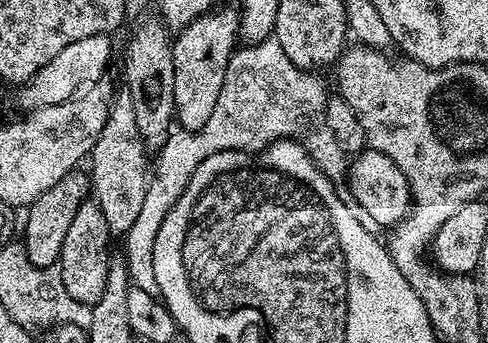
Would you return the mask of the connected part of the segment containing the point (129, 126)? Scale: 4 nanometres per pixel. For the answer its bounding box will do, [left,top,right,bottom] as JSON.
[89,94,149,234]

